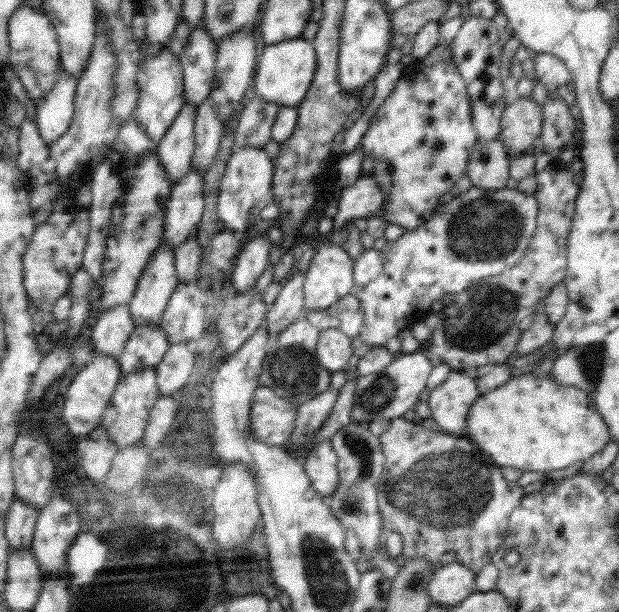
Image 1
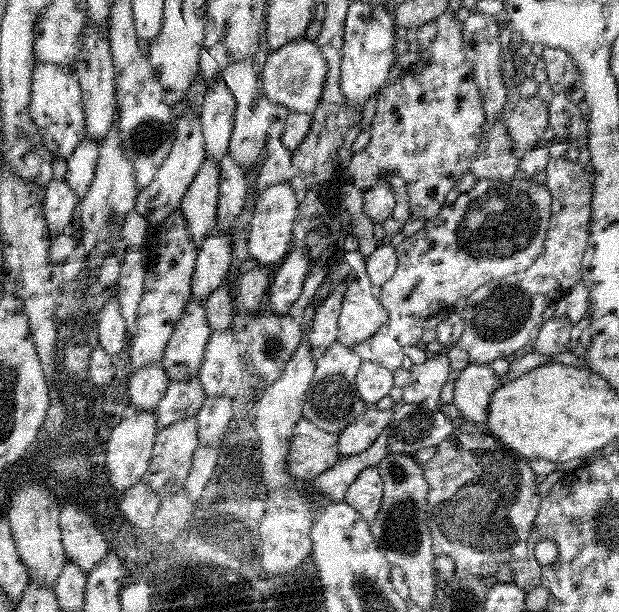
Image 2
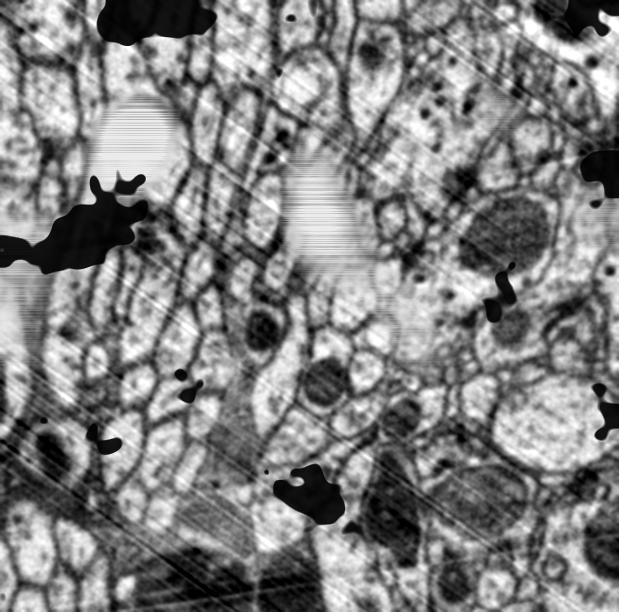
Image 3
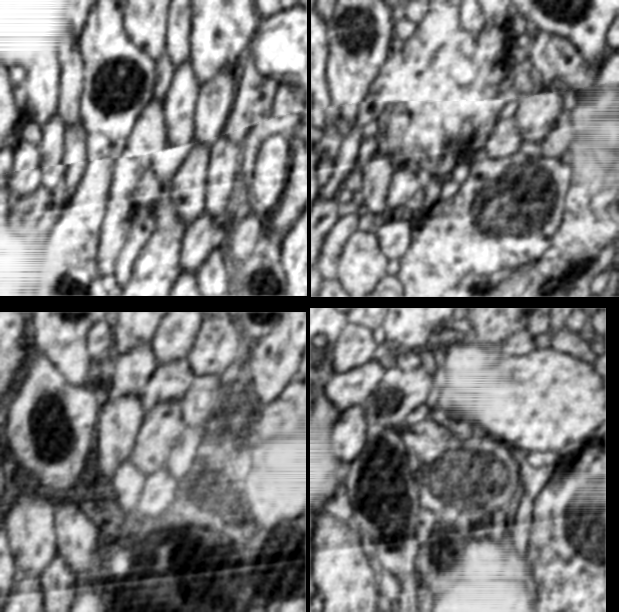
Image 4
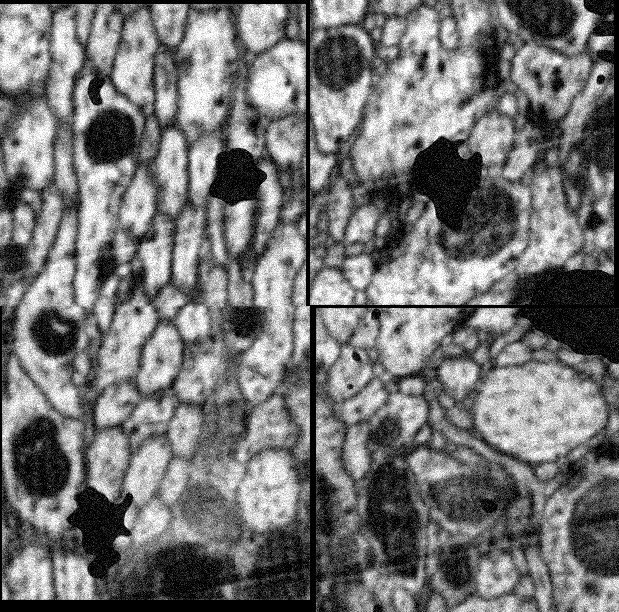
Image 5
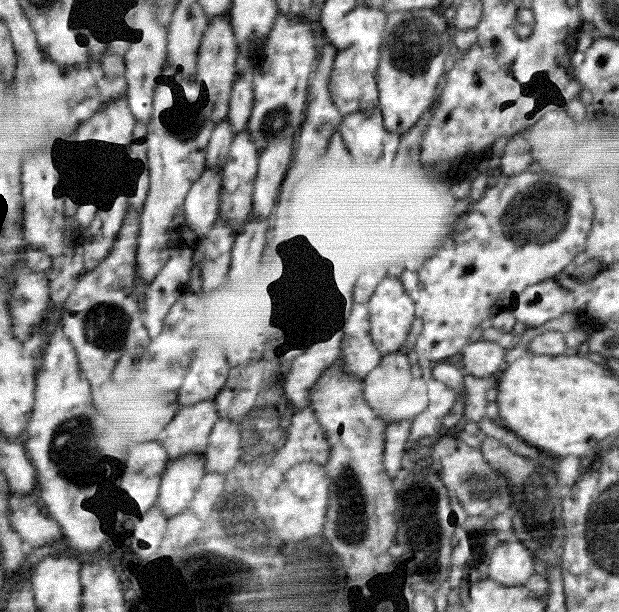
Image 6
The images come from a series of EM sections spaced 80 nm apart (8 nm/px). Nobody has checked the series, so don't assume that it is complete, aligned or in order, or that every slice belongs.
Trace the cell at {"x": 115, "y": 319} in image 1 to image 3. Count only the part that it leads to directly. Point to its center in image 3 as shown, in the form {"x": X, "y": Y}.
{"x": 139, "y": 383}

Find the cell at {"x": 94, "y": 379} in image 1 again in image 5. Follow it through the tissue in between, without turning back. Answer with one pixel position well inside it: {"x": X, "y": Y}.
{"x": 109, "y": 458}

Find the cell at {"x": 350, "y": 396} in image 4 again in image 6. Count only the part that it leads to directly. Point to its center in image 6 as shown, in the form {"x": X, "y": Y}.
{"x": 419, "y": 393}

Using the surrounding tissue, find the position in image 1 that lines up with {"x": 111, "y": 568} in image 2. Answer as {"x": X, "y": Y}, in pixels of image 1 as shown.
{"x": 62, "y": 523}

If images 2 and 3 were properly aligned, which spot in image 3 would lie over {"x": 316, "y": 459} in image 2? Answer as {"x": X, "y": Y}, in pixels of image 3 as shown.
{"x": 308, "y": 446}

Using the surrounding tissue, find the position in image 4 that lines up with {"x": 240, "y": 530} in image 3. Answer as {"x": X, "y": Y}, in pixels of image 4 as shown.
{"x": 237, "y": 505}

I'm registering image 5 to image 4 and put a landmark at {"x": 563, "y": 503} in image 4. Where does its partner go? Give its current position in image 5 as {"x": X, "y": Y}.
{"x": 571, "y": 513}

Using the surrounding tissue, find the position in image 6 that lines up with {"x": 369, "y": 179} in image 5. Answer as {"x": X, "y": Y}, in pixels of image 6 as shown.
{"x": 431, "y": 163}

